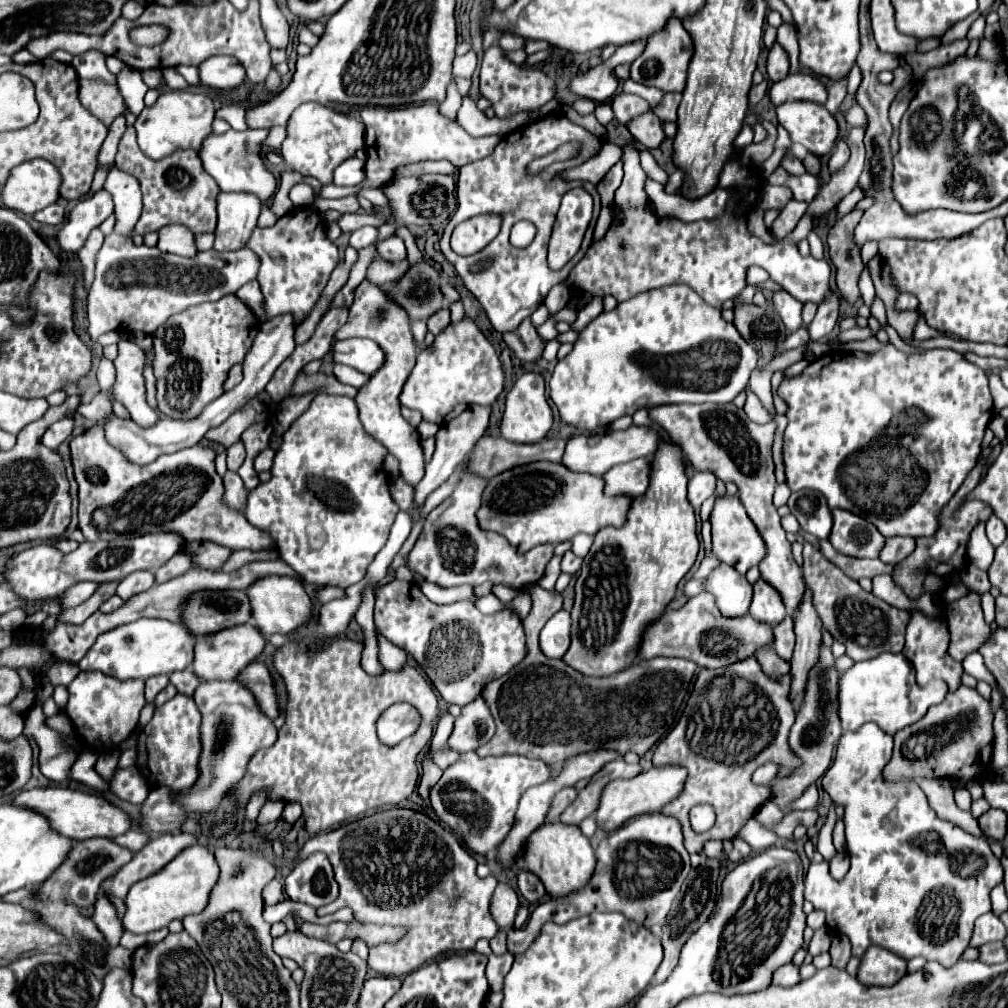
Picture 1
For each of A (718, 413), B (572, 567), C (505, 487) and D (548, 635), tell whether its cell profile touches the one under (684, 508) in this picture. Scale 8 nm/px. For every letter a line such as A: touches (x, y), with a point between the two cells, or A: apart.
A: touches (680, 446)
B: touches (580, 568)
C: touches (619, 524)
D: touches (570, 634)

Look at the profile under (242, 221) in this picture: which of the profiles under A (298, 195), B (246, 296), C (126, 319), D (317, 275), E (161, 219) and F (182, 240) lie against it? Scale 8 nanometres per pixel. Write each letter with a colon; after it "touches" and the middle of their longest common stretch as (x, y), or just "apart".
A: apart
B: apart
C: touches (228, 250)
D: touches (249, 235)
E: touches (216, 215)
F: apart

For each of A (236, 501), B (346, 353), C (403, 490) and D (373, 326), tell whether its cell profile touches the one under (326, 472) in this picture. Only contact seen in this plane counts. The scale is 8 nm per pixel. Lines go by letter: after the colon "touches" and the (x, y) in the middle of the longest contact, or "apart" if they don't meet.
A: touches (246, 500)
B: apart
C: touches (392, 495)
D: touches (367, 431)

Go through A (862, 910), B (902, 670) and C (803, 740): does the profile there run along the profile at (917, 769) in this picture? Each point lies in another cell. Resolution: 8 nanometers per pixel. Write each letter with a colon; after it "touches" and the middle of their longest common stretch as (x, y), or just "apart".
A: touches (884, 767)
B: touches (921, 716)
C: apart

